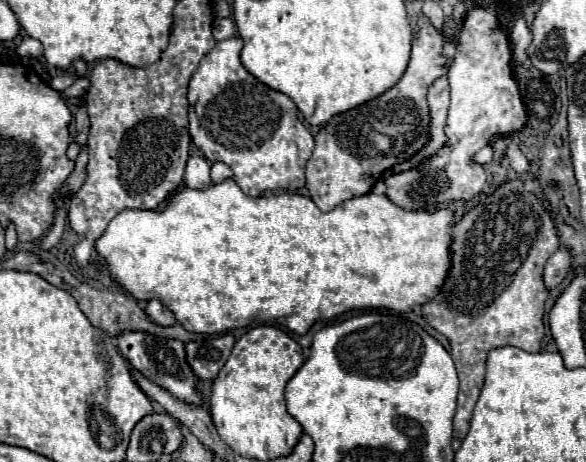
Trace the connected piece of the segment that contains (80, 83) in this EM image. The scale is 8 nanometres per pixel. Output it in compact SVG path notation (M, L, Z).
M83 77L83 79L77 79L69 89L65 89L63 93L67 95L67 97L83 97L85 93L87 93L87 89L89 89L89 79L87 77Z

